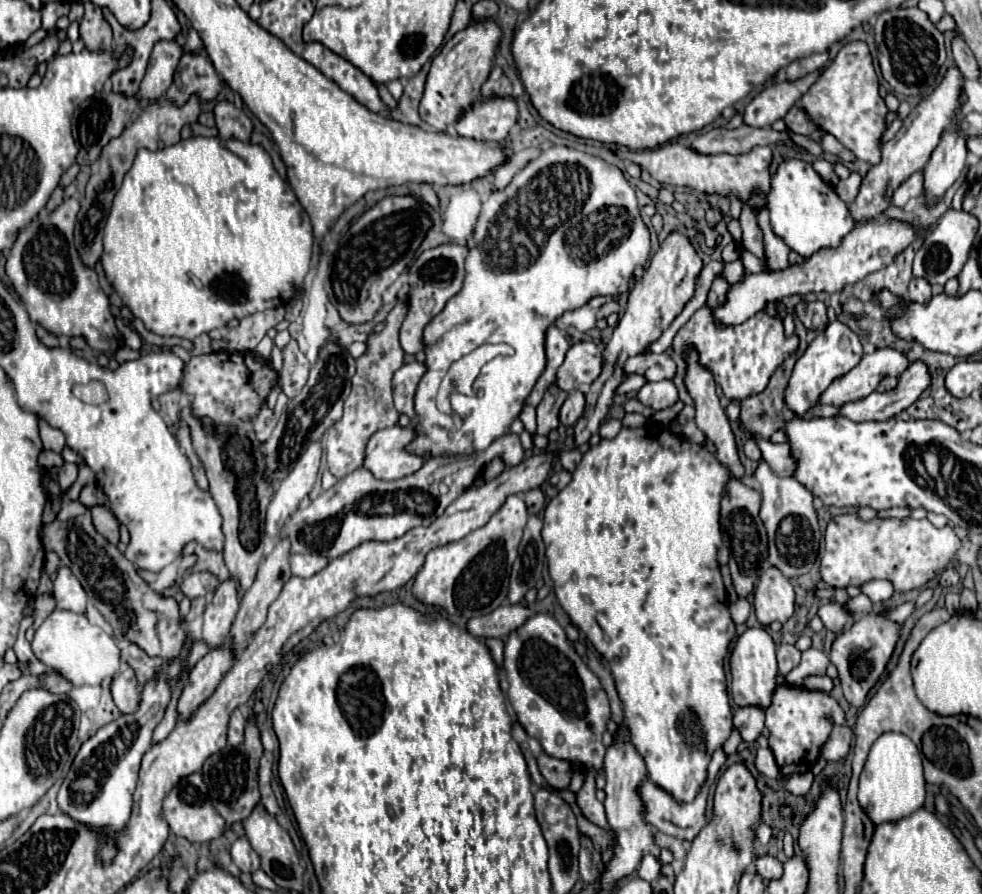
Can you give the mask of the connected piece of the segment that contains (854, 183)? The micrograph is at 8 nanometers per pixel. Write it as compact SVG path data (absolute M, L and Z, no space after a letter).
M852 172L846 180L840 180L834 190L838 192L838 196L846 202L846 204L852 204L856 194L858 194L858 188L860 188L860 182L862 182L862 176L858 172Z

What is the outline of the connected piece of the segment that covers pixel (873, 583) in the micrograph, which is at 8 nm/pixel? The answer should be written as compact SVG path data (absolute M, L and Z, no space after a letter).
M870 580L870 582L866 582L866 584L862 586L862 592L864 592L874 604L878 604L878 602L888 600L888 598L894 594L894 588L892 588L892 584L890 584L888 580Z

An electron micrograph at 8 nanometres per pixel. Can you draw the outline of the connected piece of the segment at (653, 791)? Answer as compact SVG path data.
M644 778L638 786L638 796L644 806L644 820L664 834L680 840L694 840L706 826L706 792L700 792L688 804L680 804L668 792Z

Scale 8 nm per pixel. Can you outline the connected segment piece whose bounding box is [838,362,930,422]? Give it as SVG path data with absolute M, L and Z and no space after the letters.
M914 362L906 368L906 372L898 378L898 386L890 392L872 392L868 398L848 402L840 406L838 416L846 416L850 420L888 420L910 404L918 400L918 396L930 386L928 368L922 362Z

